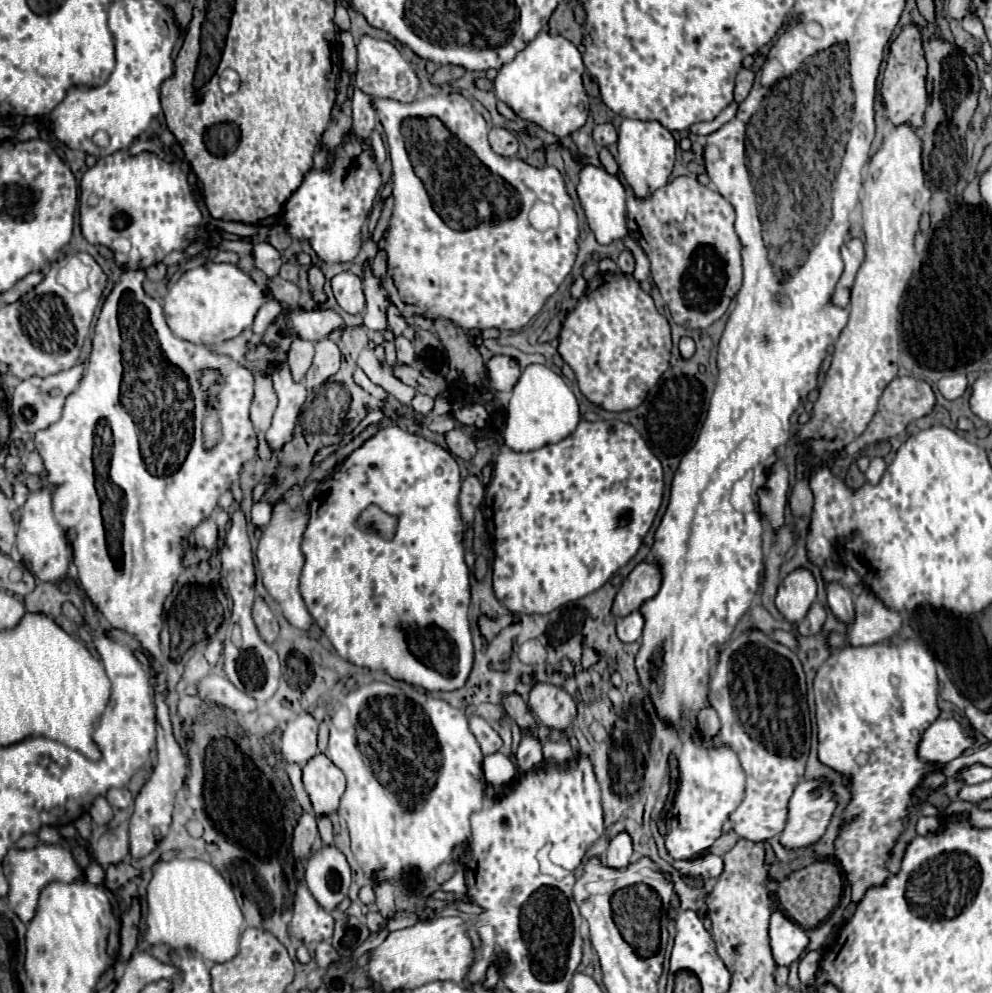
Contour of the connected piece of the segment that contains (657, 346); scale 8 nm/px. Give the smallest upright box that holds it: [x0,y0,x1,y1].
[558,273,672,413]

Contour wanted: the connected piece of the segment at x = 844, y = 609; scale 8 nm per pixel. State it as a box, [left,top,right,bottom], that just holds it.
[826,583,854,625]

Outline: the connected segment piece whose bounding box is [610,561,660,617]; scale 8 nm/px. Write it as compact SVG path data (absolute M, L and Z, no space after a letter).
M644 561L632 569L632 573L622 583L620 591L612 603L614 617L626 617L632 611L638 611L640 605L654 597L660 587L660 569L652 561Z

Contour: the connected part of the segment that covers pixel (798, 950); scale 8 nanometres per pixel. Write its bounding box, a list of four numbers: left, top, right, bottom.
[770,911,808,965]

